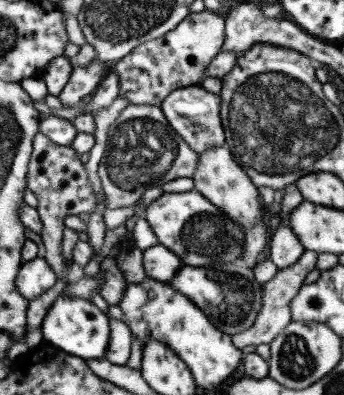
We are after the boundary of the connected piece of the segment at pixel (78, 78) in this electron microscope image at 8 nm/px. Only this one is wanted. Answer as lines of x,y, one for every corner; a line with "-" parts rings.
94,57
87,65
80,67
73,61
73,70
67,83
57,95
63,107
73,107
88,98
99,81
110,71
111,64

